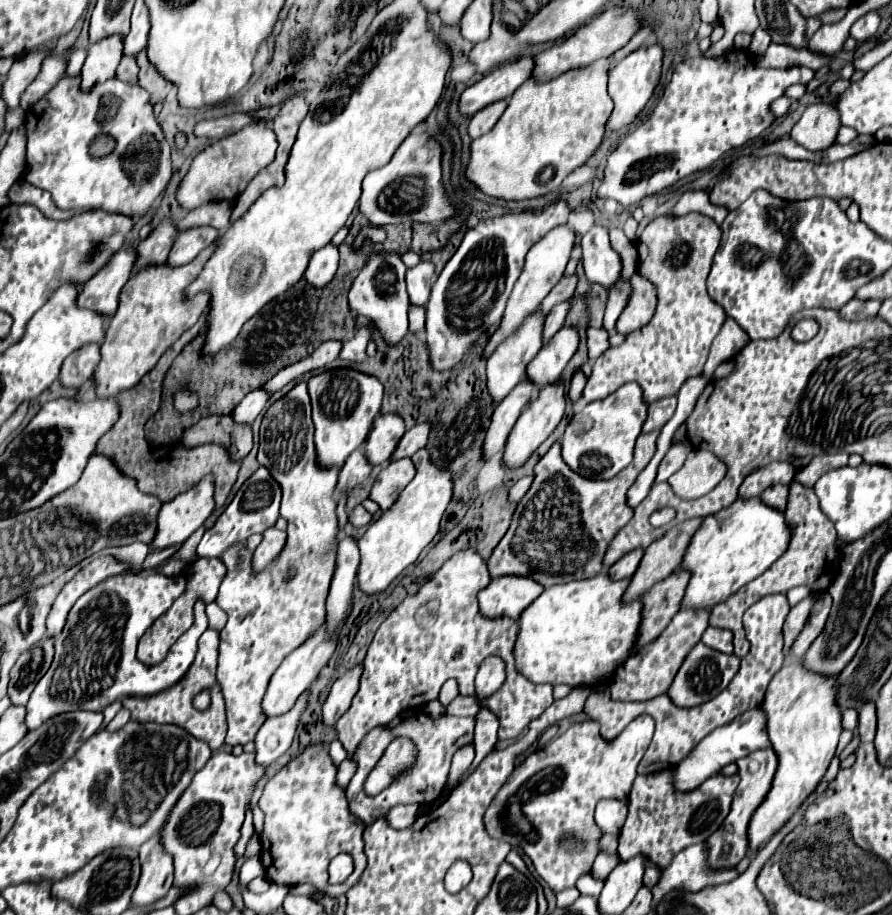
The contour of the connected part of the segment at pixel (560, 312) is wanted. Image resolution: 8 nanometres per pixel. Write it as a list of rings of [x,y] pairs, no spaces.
[[[564,301],[564,303],[558,303],[552,307],[552,311],[548,313],[546,317],[546,325],[544,325],[544,343],[548,343],[552,339],[552,335],[564,325],[564,319],[570,311],[570,303]]]

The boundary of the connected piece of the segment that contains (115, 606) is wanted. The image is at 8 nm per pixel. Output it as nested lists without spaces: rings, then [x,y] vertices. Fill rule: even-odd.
[[[156,571],[136,573],[136,575],[128,573],[128,575],[110,577],[110,579],[102,581],[100,585],[92,587],[88,593],[84,593],[70,609],[68,621],[66,621],[62,633],[56,637],[56,655],[54,655],[50,669],[38,681],[36,689],[30,695],[30,701],[26,705],[26,727],[38,729],[50,717],[66,713],[66,711],[78,711],[78,709],[104,711],[104,707],[110,705],[112,701],[120,699],[120,695],[154,695],[154,693],[160,693],[160,691],[176,685],[184,677],[184,673],[188,671],[188,667],[192,665],[192,661],[196,657],[198,639],[208,629],[206,615],[202,615],[202,611],[198,611],[196,635],[186,635],[186,645],[172,645],[166,659],[158,665],[150,667],[150,665],[136,661],[136,645],[138,645],[140,637],[144,635],[144,631],[166,611],[166,607],[172,607],[172,603],[186,591],[186,583],[188,583],[186,573],[180,573],[176,577],[164,577]]]

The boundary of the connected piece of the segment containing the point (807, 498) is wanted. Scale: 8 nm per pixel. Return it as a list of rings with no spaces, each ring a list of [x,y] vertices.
[[[792,481],[788,507],[786,507],[784,515],[786,515],[788,525],[792,527],[792,541],[790,541],[786,553],[780,559],[776,559],[776,563],[772,563],[760,577],[756,577],[756,581],[750,581],[748,585],[744,585],[744,589],[740,589],[740,593],[734,593],[732,597],[728,597],[728,601],[724,601],[724,605],[716,605],[714,615],[710,615],[712,627],[730,629],[734,633],[734,655],[736,657],[744,657],[750,649],[750,643],[748,643],[748,639],[744,635],[744,627],[742,627],[742,615],[750,605],[760,601],[760,597],[766,597],[772,593],[786,593],[798,585],[806,585],[812,591],[824,591],[832,583],[832,577],[820,577],[820,575],[826,567],[828,555],[832,555],[832,549],[834,549],[834,563],[838,565],[838,551],[834,547],[836,529],[834,529],[832,521],[822,513],[820,505],[818,505],[818,497],[814,495],[814,489],[806,489],[800,483]]]

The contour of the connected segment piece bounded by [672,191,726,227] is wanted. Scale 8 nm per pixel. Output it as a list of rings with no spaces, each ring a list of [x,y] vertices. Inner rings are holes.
[[[686,191],[686,193],[682,193],[682,197],[678,199],[678,203],[672,209],[672,217],[684,217],[690,211],[698,211],[698,213],[710,217],[718,227],[722,225],[724,217],[726,217],[726,211],[722,207],[716,209],[710,203],[710,197],[704,191]]]

